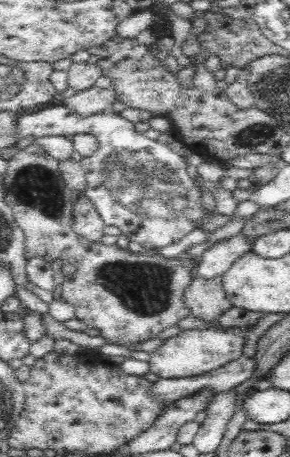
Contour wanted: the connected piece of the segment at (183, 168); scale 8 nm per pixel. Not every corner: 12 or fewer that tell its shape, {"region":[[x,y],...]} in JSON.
{"region":[[54,102],[33,134],[92,133],[84,196],[105,226],[148,247],[216,213],[182,156],[120,114]]}

